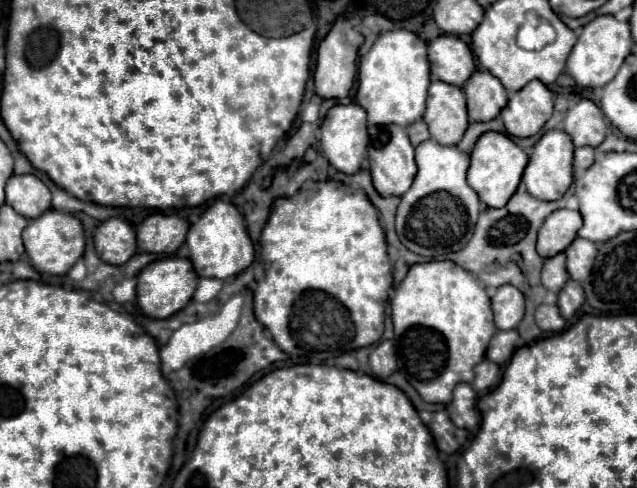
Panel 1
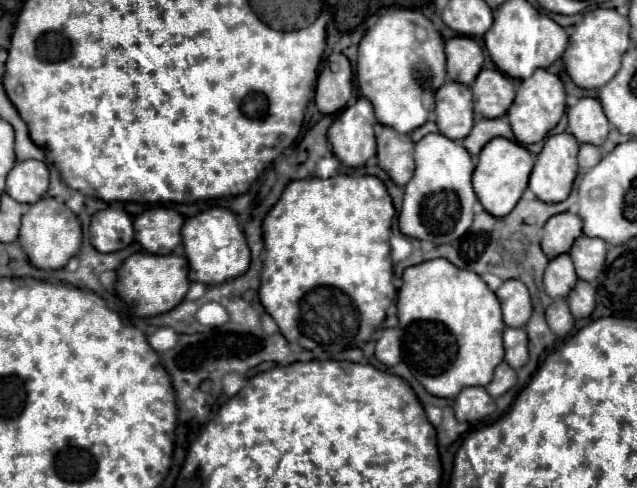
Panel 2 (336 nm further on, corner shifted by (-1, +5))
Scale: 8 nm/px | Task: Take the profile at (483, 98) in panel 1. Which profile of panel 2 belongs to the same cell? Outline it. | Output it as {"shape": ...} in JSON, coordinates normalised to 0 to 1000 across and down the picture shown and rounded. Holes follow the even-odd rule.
{"shape":[[[758,141],[739,174],[746,232],[777,244],[796,232],[808,203],[805,170],[780,141]]]}

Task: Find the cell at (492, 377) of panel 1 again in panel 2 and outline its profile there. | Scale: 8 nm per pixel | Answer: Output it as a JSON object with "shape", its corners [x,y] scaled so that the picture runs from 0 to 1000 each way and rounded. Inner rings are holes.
{"shape":[[[790,740],[790,744],[780,748],[780,756],[777,756],[777,773],[774,773],[774,781],[771,781],[761,797],[768,801],[768,809],[783,814],[783,809],[796,805],[808,785],[812,785],[812,764]]]}

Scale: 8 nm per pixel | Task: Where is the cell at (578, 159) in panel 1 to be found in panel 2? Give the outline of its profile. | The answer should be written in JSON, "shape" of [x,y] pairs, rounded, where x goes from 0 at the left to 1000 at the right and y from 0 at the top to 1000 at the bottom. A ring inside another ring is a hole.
{"shape":[[[912,297],[909,301],[909,342],[915,350],[934,342],[943,330],[943,305],[934,297]]]}

